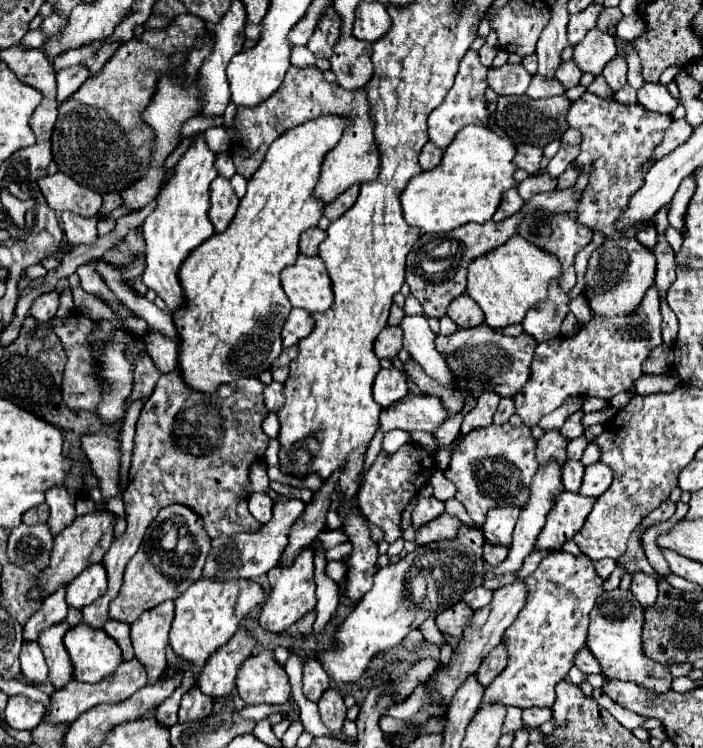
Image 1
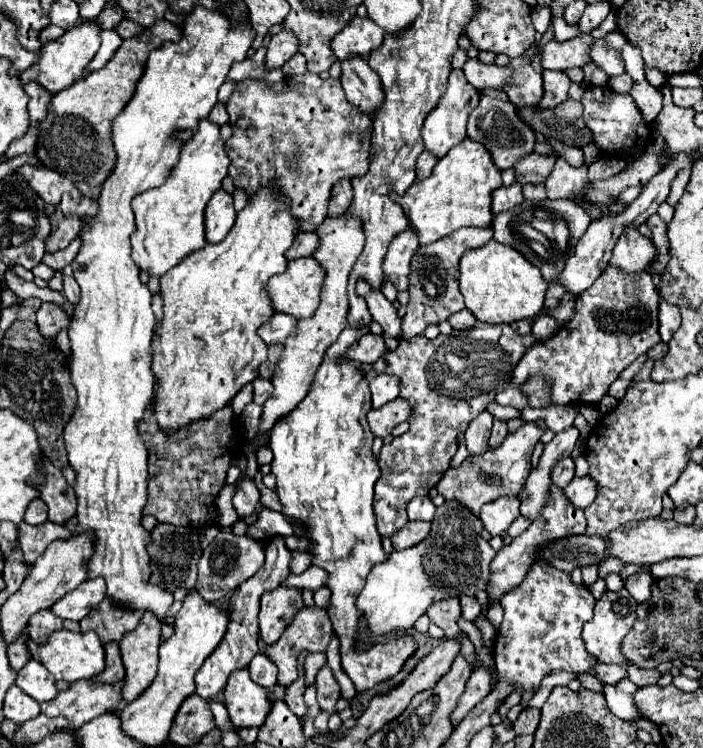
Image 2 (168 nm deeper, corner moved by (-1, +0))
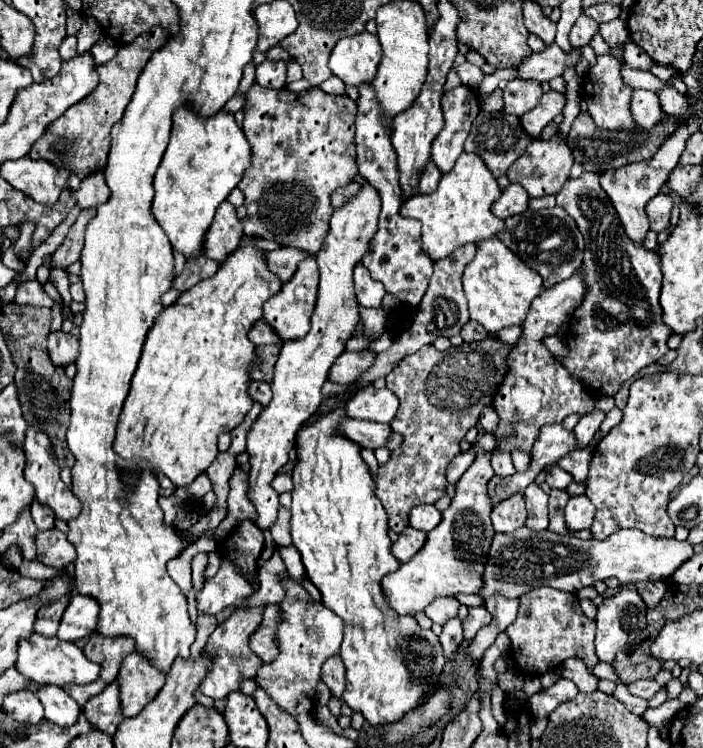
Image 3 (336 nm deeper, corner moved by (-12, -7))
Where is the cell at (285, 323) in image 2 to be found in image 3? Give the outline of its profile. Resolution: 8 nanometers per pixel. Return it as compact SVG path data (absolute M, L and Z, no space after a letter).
M256 322L254 328L248 332L248 338L258 346L276 344L276 334L272 334L272 326L268 326L266 322Z

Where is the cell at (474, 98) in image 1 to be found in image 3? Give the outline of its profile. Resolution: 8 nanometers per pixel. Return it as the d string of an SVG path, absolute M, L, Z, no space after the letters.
M462 84L444 94L442 108L446 124L432 142L432 162L440 172L448 172L464 152L464 140L480 112L478 94L474 88Z

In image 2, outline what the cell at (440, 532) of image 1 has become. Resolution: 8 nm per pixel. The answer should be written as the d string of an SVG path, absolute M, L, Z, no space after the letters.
M409 521L401 531L397 531L393 537L391 537L391 543L393 543L393 549L395 551L401 551L401 549L407 549L407 547L413 547L417 543L421 543L431 531L431 523L425 523L425 521Z

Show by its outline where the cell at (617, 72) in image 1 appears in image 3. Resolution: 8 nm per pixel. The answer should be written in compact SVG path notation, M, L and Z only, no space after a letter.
M616 18L612 22L600 24L600 34L606 40L606 44L610 46L610 54L624 64L624 42L628 40L628 28L626 22L622 18Z

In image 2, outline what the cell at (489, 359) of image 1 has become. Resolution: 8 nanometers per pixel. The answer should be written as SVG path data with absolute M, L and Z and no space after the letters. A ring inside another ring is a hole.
M477 323L471 329L465 331L453 331L451 335L439 335L437 339L427 339L419 335L417 339L401 341L395 351L387 349L383 359L387 363L385 373L399 377L399 397L405 399L411 407L409 415L409 431L397 439L393 439L389 445L385 445L379 453L379 465L381 465L381 477L375 483L375 521L377 531L381 535L391 537L395 531L399 531L409 519L407 519L407 503L415 495L427 495L443 477L443 473L449 469L449 463L457 451L457 433L465 431L467 423L471 423L481 411L485 411L487 403L495 399L499 391L505 389L507 379L513 371L513 367L519 363L521 355L527 351L527 347L533 343L533 335L519 335L511 329L511 325L485 325ZM403 455L403 465L395 469L395 457Z

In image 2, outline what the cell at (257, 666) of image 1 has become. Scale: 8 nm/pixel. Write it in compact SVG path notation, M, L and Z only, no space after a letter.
M247 669L235 671L229 677L223 695L225 695L225 707L229 711L229 719L237 729L261 727L265 715L269 713L269 697L267 697L267 689L251 681Z

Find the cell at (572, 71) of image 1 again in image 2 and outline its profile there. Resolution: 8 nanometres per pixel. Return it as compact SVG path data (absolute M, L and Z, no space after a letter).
M543 71L543 97L537 103L541 109L553 109L567 99L569 77L563 71Z

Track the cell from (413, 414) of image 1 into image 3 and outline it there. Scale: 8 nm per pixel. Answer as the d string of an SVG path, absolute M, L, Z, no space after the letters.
M348 418L342 422L340 432L354 440L360 442L362 448L380 448L390 442L390 436L394 430L390 430L390 424L378 424L378 422L368 422L368 420L352 420Z

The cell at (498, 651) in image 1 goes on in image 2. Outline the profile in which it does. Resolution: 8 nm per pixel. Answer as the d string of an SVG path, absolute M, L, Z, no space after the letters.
M477 667L473 671L473 675L469 677L467 681L467 687L465 687L465 693L461 695L457 707L453 709L453 713L449 715L451 719L451 725L457 727L457 723L461 723L461 719L481 701L485 699L485 695L489 695L491 691L491 673L485 669L485 667Z

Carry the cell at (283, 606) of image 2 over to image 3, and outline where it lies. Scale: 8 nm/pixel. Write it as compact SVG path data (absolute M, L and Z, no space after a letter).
M268 604L264 610L264 620L250 640L252 652L256 652L264 662L272 662L280 648L276 646L276 626L280 624L280 606Z

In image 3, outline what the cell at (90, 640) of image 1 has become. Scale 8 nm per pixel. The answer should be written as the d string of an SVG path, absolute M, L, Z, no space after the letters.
M32 634L28 640L20 640L16 668L32 682L54 684L54 686L90 684L100 676L100 666L96 666L96 662L90 662L88 658L84 658L82 650L74 642L44 638L40 634Z

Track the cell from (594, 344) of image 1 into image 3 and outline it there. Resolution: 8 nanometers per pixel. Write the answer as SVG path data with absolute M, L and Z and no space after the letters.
M584 172L580 178L568 178L562 190L556 194L556 202L576 220L578 230L586 240L584 264L580 270L586 274L588 286L584 302L574 312L568 332L564 336L564 342L570 352L564 358L560 358L560 364L564 364L564 368L586 390L596 392L600 396L614 396L628 378L632 378L644 366L660 360L670 350L666 342L672 332L668 330L668 326L664 326L660 310L660 256L658 252L644 250L642 246L636 246L626 238L620 218L608 194L604 194L600 186L600 176L596 172Z

